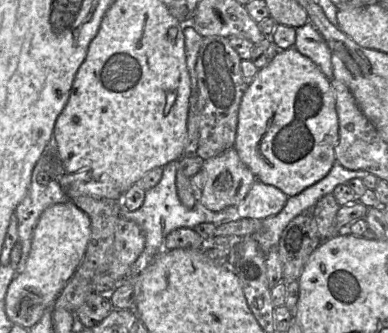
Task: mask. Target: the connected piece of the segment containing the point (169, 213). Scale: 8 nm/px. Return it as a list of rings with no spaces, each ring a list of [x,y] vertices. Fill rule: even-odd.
[[[171,161],[163,167],[163,173],[158,184],[145,192],[144,202],[135,211],[125,209],[121,204],[120,216],[134,221],[141,228],[145,236],[145,249],[142,253],[142,261],[150,261],[155,255],[164,249],[165,237],[173,230],[187,227],[194,228],[200,223],[213,223],[216,226],[222,223],[239,219],[236,207],[229,207],[219,212],[205,208],[198,201],[192,208],[182,204],[178,197],[176,187],[176,174],[179,161]]]

